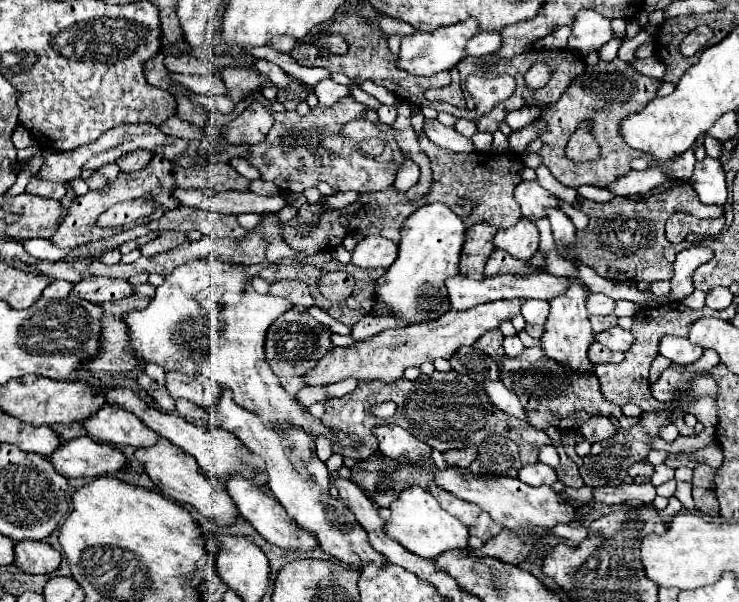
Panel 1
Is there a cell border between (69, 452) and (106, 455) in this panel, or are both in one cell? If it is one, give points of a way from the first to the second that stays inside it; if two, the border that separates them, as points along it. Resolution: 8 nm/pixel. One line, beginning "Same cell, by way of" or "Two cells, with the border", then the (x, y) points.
Same cell, by way of (87, 452)

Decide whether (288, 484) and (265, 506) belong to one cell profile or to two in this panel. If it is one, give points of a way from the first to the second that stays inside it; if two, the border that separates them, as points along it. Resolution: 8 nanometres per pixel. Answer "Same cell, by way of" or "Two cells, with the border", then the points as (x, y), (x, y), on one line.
Two cells, with the border (273, 497), (281, 503), (287, 514), (292, 516), (301, 528), (316, 534), (319, 547)

